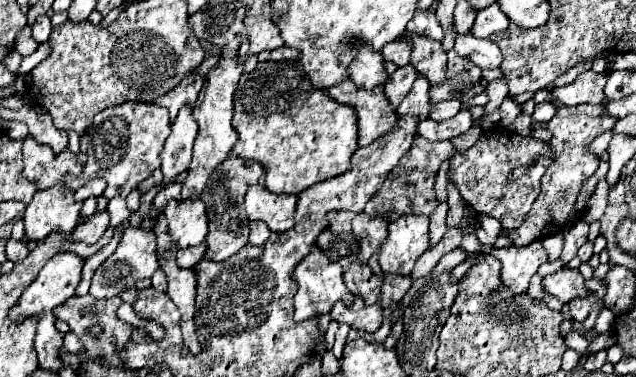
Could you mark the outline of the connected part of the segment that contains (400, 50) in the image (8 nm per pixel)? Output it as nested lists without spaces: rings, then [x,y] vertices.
[[[402,37],[402,39],[396,39],[396,41],[388,43],[382,49],[382,55],[384,55],[386,61],[392,61],[398,67],[402,67],[402,65],[406,65],[410,61],[410,51],[412,51],[412,41]]]

